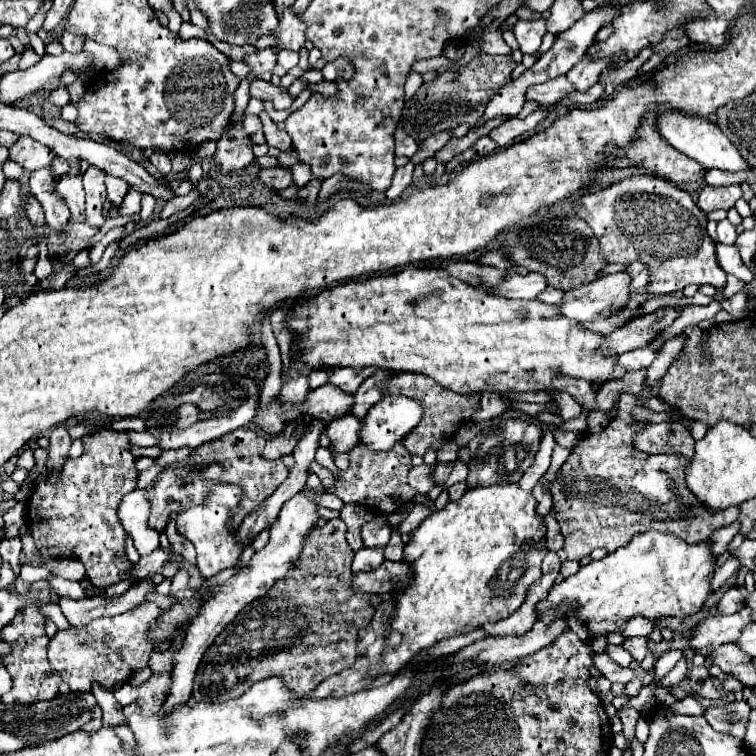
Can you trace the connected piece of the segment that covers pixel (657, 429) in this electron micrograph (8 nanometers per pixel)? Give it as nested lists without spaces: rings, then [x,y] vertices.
[[[679,422],[649,424],[635,436],[635,448],[647,454],[679,454],[691,460],[691,456],[695,454],[693,446],[695,440],[689,428]]]

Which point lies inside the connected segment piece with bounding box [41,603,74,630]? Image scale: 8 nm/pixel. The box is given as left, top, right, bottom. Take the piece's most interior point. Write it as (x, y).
(53, 611)

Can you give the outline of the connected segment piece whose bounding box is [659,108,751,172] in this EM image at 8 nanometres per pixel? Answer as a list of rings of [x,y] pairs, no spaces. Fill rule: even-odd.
[[[659,108],[659,132],[669,146],[673,146],[681,154],[689,156],[691,160],[699,162],[705,170],[709,170],[709,168],[717,168],[717,170],[725,170],[725,172],[751,170],[747,160],[743,160],[743,156],[739,156],[739,150],[731,144],[731,140],[727,140],[727,136],[723,136],[723,132],[711,120],[687,118],[687,116],[681,116],[679,112],[671,112],[671,108]]]

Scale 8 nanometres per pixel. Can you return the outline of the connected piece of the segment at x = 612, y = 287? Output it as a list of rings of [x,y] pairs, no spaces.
[[[627,272],[603,276],[591,284],[571,288],[559,304],[561,314],[577,322],[597,318],[607,306],[623,308],[631,298],[631,276]]]

